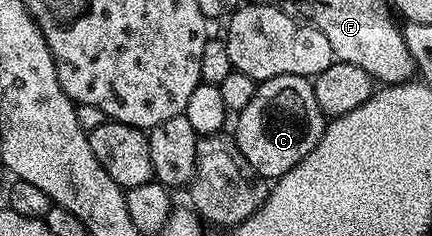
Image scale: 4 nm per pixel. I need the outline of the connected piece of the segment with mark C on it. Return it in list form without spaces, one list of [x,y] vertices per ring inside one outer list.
[[[272,76],[258,83],[256,96],[252,96],[251,102],[237,111],[236,118],[238,118],[238,127],[232,130],[232,137],[238,143],[240,152],[244,152],[244,160],[248,160],[248,164],[256,168],[260,177],[267,180],[280,179],[289,170],[296,168],[296,164],[300,164],[300,160],[304,160],[304,156],[308,156],[308,152],[316,148],[328,121],[320,104],[316,104],[313,81],[300,76]]]

